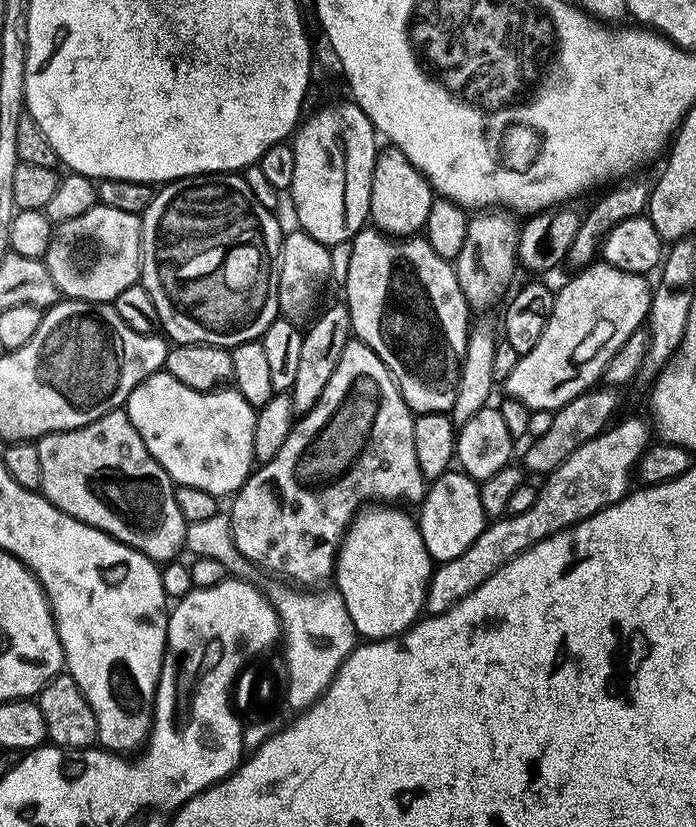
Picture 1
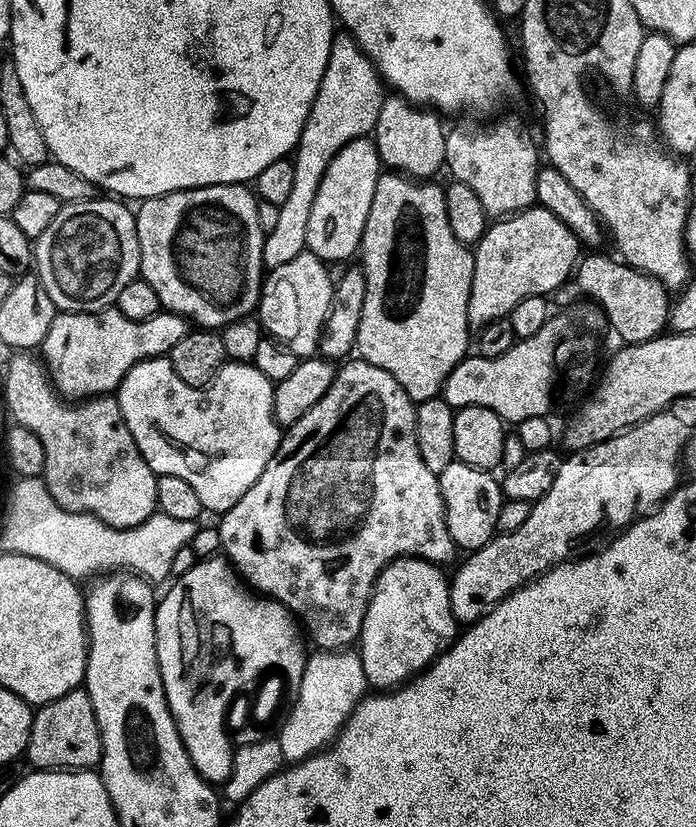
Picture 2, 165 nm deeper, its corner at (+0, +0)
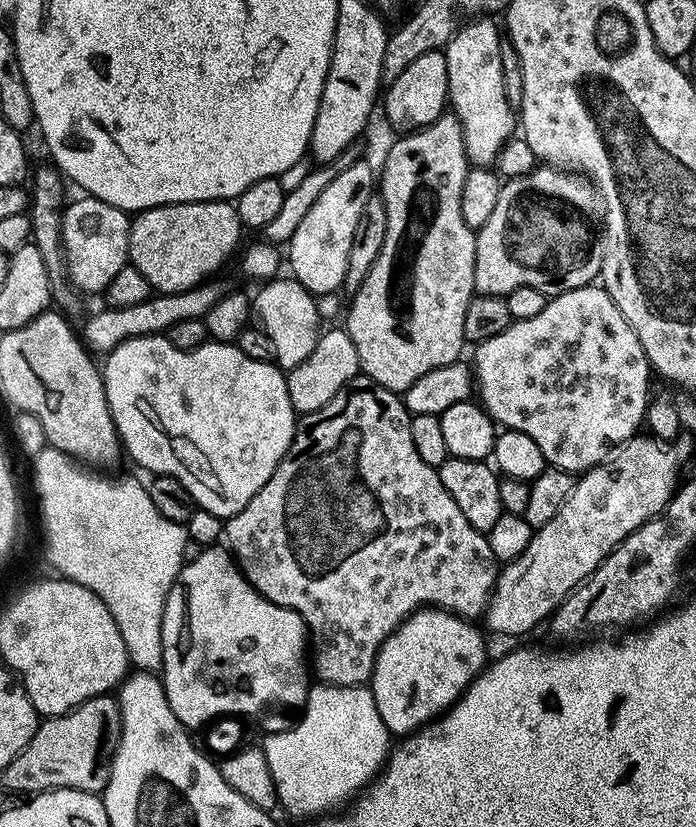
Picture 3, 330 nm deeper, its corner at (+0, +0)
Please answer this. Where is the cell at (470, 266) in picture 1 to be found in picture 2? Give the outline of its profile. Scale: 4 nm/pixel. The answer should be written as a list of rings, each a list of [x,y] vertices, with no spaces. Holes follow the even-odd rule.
[[[504,120],[501,124],[488,124],[485,128],[456,128],[449,131],[446,135],[446,158],[444,159],[447,171],[452,171],[450,174],[452,180],[458,182],[466,182],[466,186],[470,186],[470,190],[474,190],[474,194],[478,194],[479,201],[482,202],[482,206],[485,211],[488,212],[489,217],[503,218],[505,216],[511,216],[513,212],[523,212],[524,209],[533,207],[536,204],[536,173],[538,171],[538,163],[536,164],[536,152],[538,156],[538,146],[532,142],[531,138],[524,133],[524,128],[516,120]]]

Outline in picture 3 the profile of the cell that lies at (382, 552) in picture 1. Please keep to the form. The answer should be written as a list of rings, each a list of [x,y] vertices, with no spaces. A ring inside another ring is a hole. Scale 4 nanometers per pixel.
[[[425,606],[417,608],[382,642],[370,687],[378,714],[393,737],[403,738],[444,715],[471,686],[473,678],[484,671],[489,659],[484,649],[485,633],[476,626],[463,616]]]

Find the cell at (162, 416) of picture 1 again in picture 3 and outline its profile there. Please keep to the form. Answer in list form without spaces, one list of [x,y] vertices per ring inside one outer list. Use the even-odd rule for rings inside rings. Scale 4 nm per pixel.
[[[157,334],[154,336],[132,336],[128,340],[123,340],[117,348],[107,353],[105,364],[102,364],[102,375],[104,377],[104,393],[108,399],[108,409],[112,415],[112,420],[116,424],[116,433],[120,436],[120,442],[125,453],[132,455],[132,460],[136,464],[141,464],[148,471],[148,474],[157,476],[173,476],[190,490],[190,494],[196,500],[199,507],[210,510],[210,514],[221,518],[227,518],[238,514],[262,486],[274,474],[278,462],[286,454],[290,442],[296,433],[296,421],[298,413],[292,409],[292,403],[288,397],[287,375],[275,363],[266,360],[255,360],[246,354],[235,343],[221,344],[219,342],[209,342],[198,346],[194,350],[178,350],[168,341],[167,335]]]

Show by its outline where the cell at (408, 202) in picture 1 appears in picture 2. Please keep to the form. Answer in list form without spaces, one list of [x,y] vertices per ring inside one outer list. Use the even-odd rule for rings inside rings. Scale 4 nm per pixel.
[[[399,94],[385,95],[382,110],[378,110],[378,122],[374,133],[376,152],[380,156],[380,163],[385,169],[399,170],[409,178],[432,178],[439,168],[445,167],[446,158],[446,127],[435,111],[424,106],[417,106],[411,100],[404,99]]]

